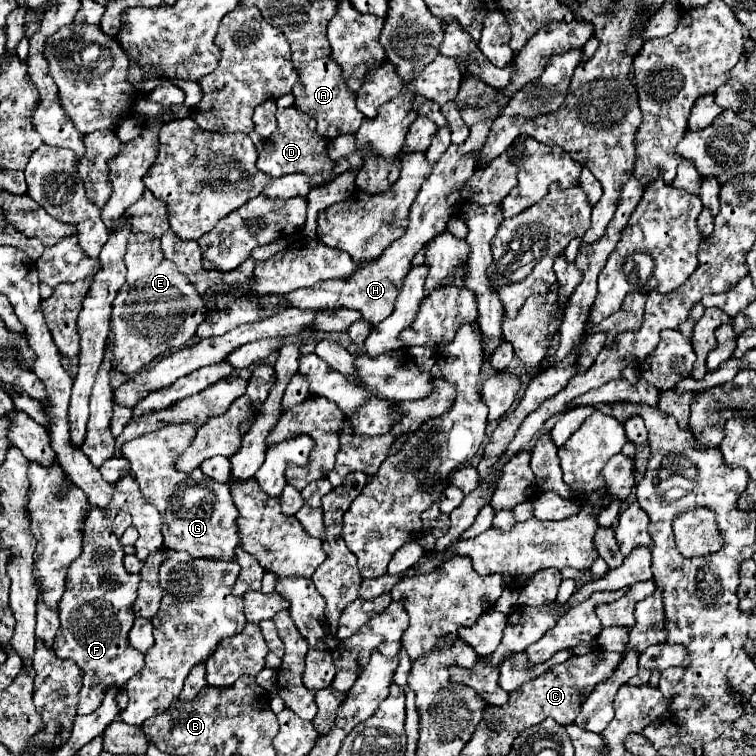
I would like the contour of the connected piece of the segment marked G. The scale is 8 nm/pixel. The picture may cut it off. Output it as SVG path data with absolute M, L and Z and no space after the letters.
M167 425L159 431L127 441L121 447L121 455L131 463L135 479L141 487L145 499L157 505L163 515L163 545L175 551L185 551L191 557L209 557L221 561L235 561L235 549L241 545L237 517L239 511L233 505L229 485L217 483L195 469L193 473L183 473L175 469L177 457L195 439L195 425Z

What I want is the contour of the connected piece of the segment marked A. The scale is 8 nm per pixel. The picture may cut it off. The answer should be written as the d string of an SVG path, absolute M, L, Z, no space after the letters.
M331 57L317 59L311 63L299 65L299 81L293 85L295 95L295 107L307 113L317 121L317 133L325 139L335 139L345 133L355 133L361 127L361 121L365 119L363 113L355 107L355 93L349 91L345 85L345 79L341 77L341 67Z

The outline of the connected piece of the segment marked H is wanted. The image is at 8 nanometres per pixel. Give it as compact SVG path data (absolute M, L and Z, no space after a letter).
M481 121L481 125L473 125L473 129L463 145L451 145L441 155L441 159L433 167L431 177L423 183L417 199L411 205L411 215L409 215L411 219L409 219L409 227L407 227L405 235L401 239L393 241L383 251L383 255L377 261L373 261L373 265L361 267L357 273L353 273L353 277L347 277L347 279L333 279L333 281L325 281L321 285L313 285L307 289L295 289L293 293L287 293L289 307L295 307L295 309L337 309L337 307L357 309L357 311L361 311L365 321L369 321L371 325L377 325L385 317L389 317L389 313L393 313L393 309L395 309L397 293L403 285L405 273L409 273L409 269L411 269L413 255L429 239L433 239L437 233L441 233L445 229L447 221L455 215L455 209L457 209L459 197L461 197L461 189L465 187L465 181L469 181L469 177L473 175L473 171L477 167L475 153L481 151L481 145L485 143L485 139L489 135L491 125L493 125L493 121Z

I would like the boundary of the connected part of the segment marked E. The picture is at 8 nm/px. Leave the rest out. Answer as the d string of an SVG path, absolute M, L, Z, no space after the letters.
M143 233L129 235L125 265L127 265L125 285L117 291L117 297L113 301L109 345L113 349L113 371L133 375L139 373L143 367L147 367L155 357L163 355L165 351L183 347L195 335L199 323L205 319L205 303L197 295L197 289L189 285L189 279L171 261L165 259L161 243L153 235L143 235Z

